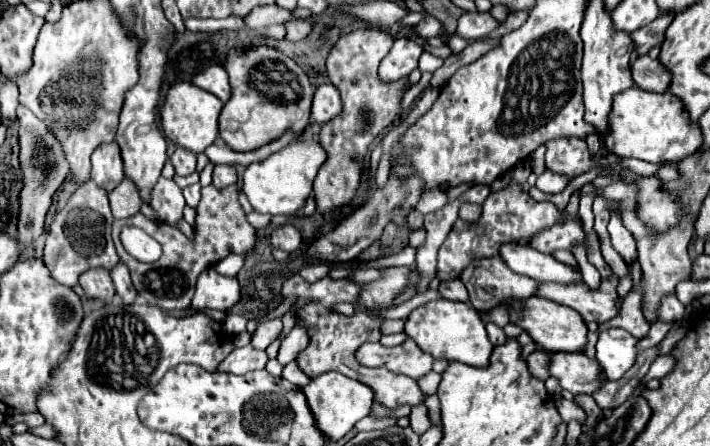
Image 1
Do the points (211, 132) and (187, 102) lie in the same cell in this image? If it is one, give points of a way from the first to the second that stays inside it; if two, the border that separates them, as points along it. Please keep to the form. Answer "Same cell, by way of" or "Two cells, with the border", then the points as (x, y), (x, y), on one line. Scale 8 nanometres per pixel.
Same cell, by way of (210, 128)

